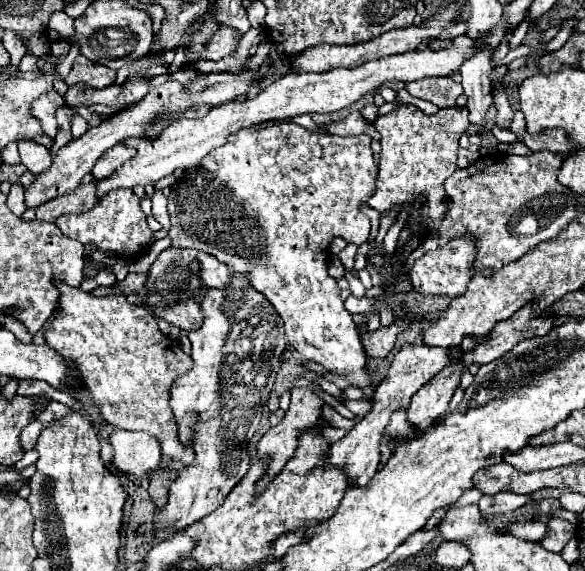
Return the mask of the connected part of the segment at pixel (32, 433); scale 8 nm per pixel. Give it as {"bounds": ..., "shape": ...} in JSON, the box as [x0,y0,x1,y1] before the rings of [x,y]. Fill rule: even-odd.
{"bounds":[19,420,43,450],"shape":[[[33,420],[31,424],[27,424],[27,426],[23,428],[21,436],[19,436],[21,448],[23,448],[23,450],[31,450],[31,448],[35,446],[35,442],[37,442],[37,438],[39,438],[41,430],[43,430],[43,424],[41,424],[41,422],[37,422],[37,420]]]}

